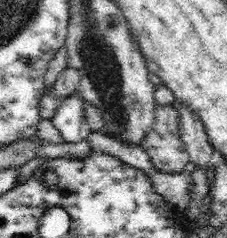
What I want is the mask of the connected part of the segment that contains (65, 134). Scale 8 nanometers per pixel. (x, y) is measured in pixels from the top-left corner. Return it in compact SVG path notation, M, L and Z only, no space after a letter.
M79 94L72 95L51 117L56 129L60 132L60 136L62 136L62 141L66 143L80 143L87 140L93 133L84 115L82 101Z

